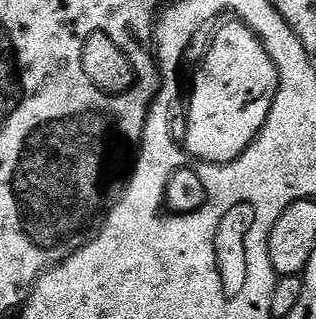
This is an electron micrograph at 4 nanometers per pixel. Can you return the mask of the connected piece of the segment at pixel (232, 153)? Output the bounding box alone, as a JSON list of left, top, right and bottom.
[186,19,279,165]

